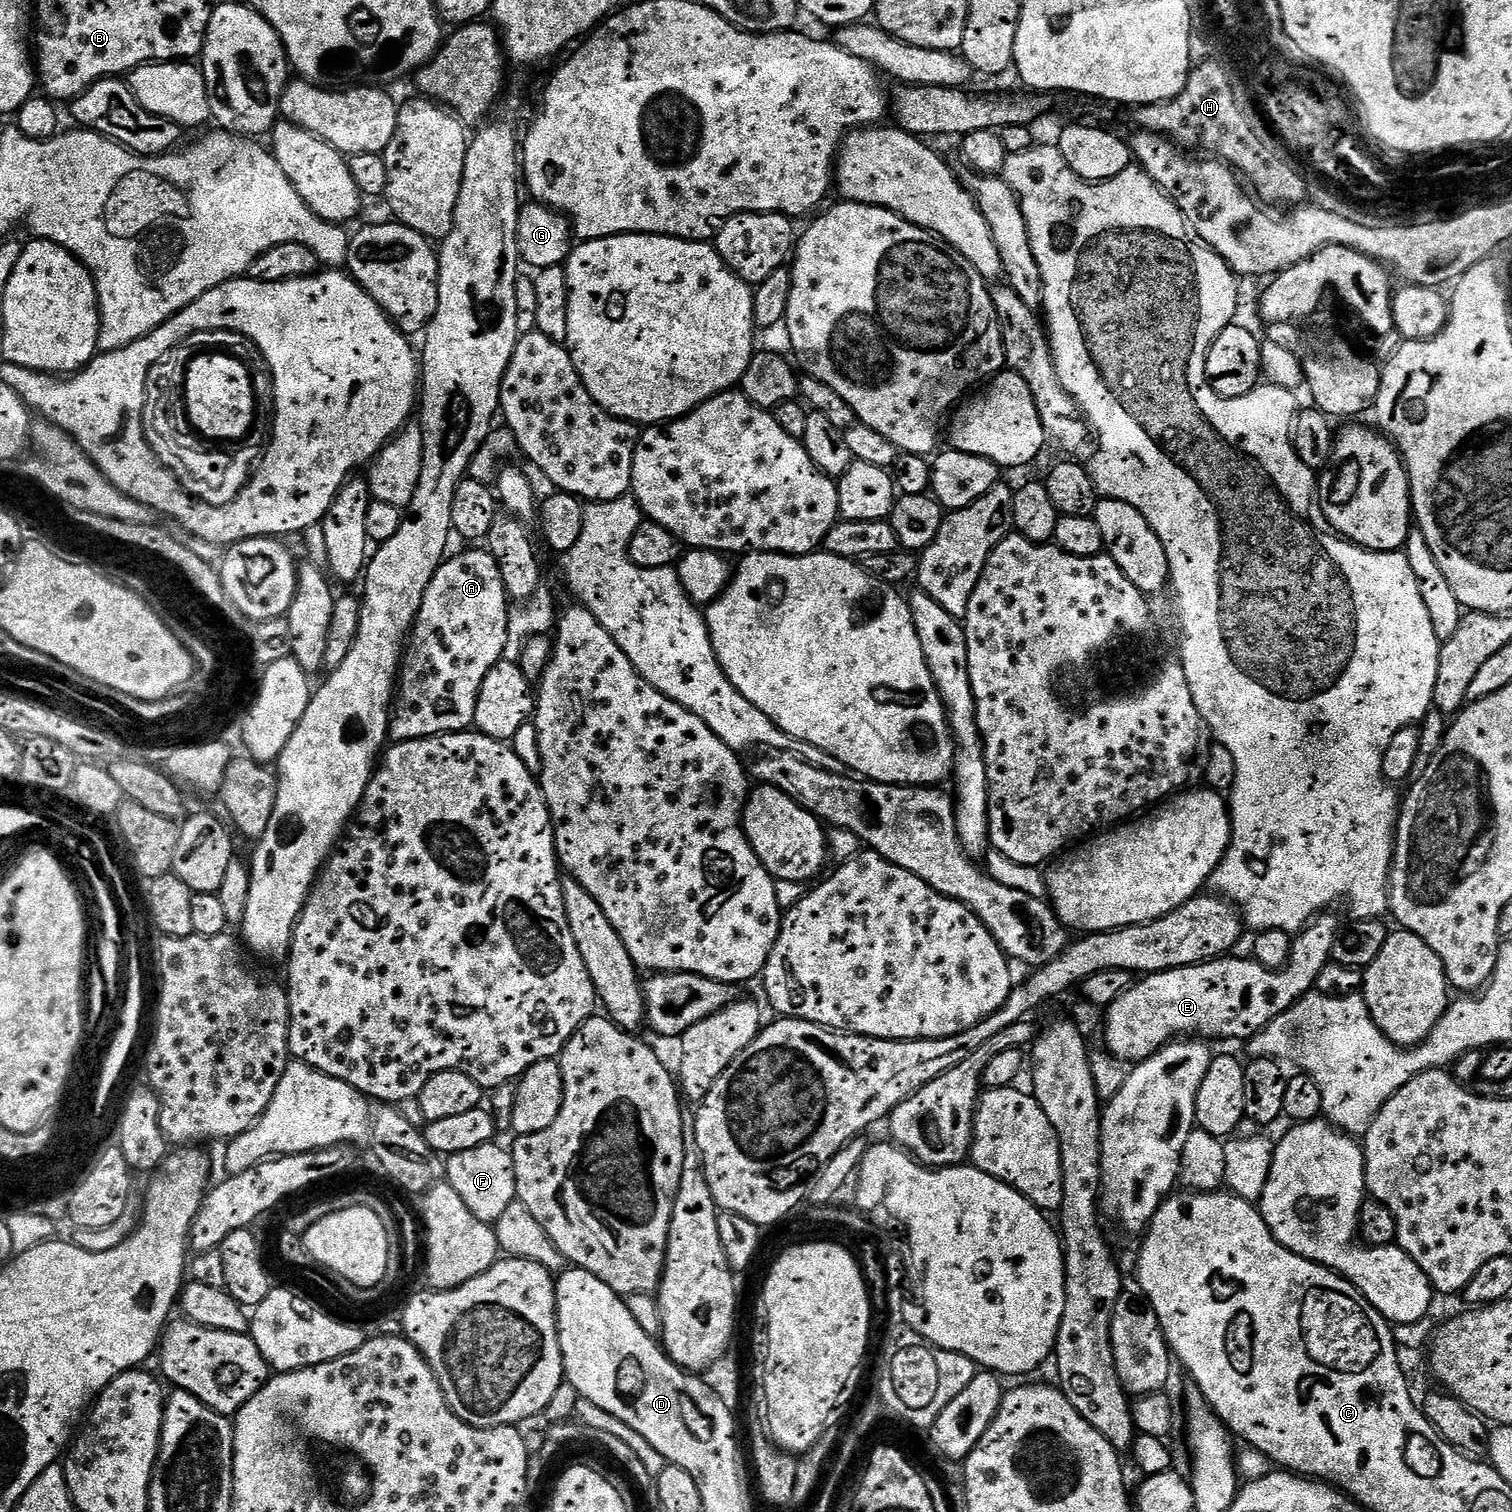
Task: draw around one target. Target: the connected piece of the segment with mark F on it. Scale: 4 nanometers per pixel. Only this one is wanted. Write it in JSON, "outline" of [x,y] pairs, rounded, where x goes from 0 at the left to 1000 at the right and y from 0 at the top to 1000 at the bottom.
{"outline":[[[330,756],[319,757],[316,761],[308,761],[295,767],[295,782],[308,795],[311,803],[319,808],[327,810],[338,796],[342,796],[341,780],[339,763],[335,759],[330,759]]]}

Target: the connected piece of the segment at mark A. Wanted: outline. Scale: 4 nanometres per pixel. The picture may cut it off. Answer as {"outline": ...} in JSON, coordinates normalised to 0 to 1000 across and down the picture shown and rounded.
{"outline":[[[315,361],[313,365],[304,365],[302,368],[297,367],[287,380],[282,393],[279,396],[279,401],[275,407],[275,412],[272,413],[269,428],[266,432],[266,438],[263,442],[263,454],[261,458],[261,473],[257,476],[257,483],[260,490],[278,489],[282,487],[292,487],[295,484],[309,484],[315,478],[313,470],[316,467],[316,456],[319,456],[319,451],[321,446],[331,437],[333,428],[336,424],[336,408],[337,397],[332,388],[332,380],[329,380],[329,372],[319,362]]]}

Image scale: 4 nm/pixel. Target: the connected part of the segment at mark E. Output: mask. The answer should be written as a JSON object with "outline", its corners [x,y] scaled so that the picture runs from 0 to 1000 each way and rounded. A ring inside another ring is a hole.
{"outline":[[[876,604],[868,608],[855,621],[854,632],[848,640],[837,640],[830,634],[819,635],[817,631],[812,634],[800,635],[798,638],[790,638],[788,640],[777,640],[771,643],[763,643],[752,647],[749,654],[742,657],[732,667],[730,675],[730,688],[733,690],[732,695],[739,702],[749,701],[753,702],[761,700],[767,694],[774,690],[778,687],[786,684],[793,684],[800,688],[821,688],[825,689],[831,685],[843,673],[845,673],[851,668],[853,668],[859,661],[863,661],[870,653],[872,644],[874,644],[874,639],[879,638],[882,628],[882,620],[888,613],[888,608],[884,606]]]}

